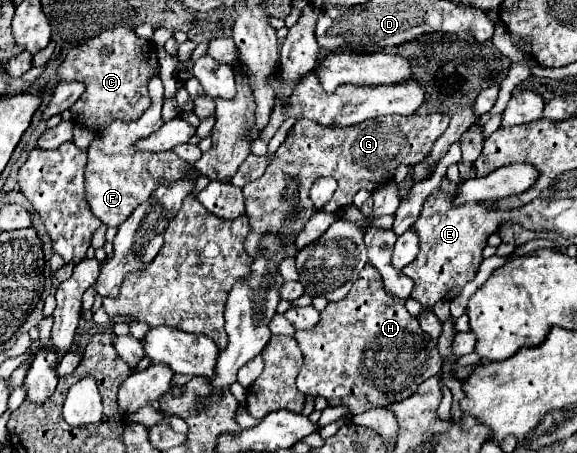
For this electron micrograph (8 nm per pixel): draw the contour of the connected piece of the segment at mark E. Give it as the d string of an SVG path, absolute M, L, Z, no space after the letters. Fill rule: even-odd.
M444 178L440 188L426 198L422 214L412 226L420 238L420 252L414 262L402 268L402 272L414 280L412 298L418 300L424 308L432 308L438 300L454 300L460 294L460 290L478 272L486 238L496 232L500 224L510 220L510 210L490 210L492 202L468 202L466 206L450 206L450 194L454 194L456 188L458 184L452 184Z

